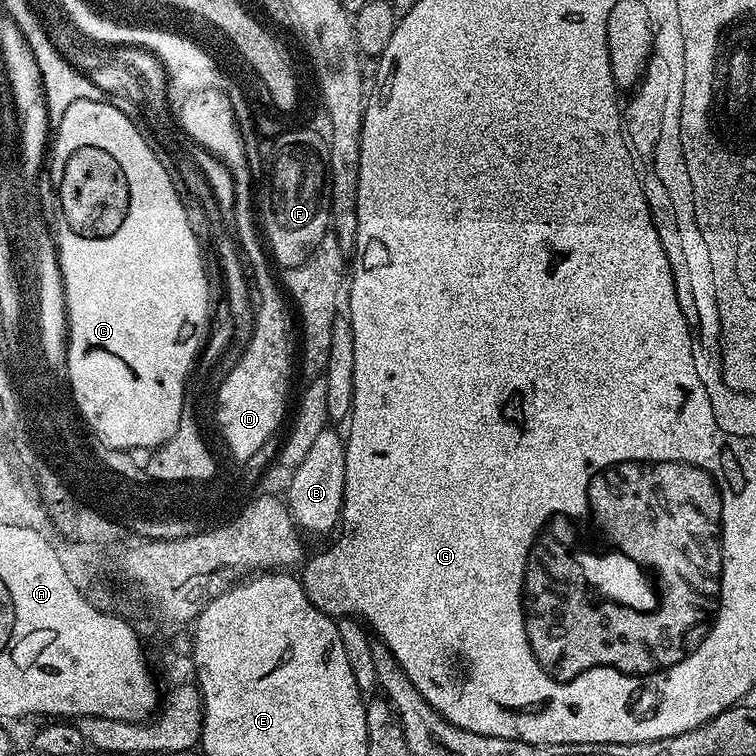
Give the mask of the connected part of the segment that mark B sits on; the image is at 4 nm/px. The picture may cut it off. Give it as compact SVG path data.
M329 426L314 438L306 458L297 468L291 469L292 481L288 484L286 503L288 513L301 533L309 532L312 536L324 536L332 527L341 523L340 511L344 505L344 487L346 486L346 450L345 437L340 436Z

